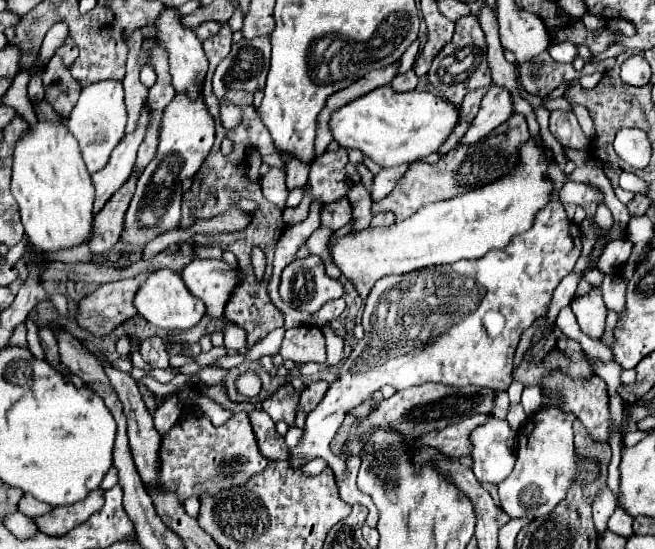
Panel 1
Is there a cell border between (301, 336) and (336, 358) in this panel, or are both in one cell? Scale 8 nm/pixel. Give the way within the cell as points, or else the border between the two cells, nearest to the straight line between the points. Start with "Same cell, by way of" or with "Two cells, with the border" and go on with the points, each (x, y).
Two cells, with the border (322, 328), (323, 335), (325, 336), (326, 345), (326, 361), (324, 364)

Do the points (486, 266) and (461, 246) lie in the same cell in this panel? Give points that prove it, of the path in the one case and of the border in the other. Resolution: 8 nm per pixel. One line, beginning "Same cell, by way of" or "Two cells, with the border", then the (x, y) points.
Two cells, with the border (413, 272), (437, 265), (448, 265), (463, 259), (480, 259), (489, 251), (504, 249), (515, 235), (528, 231)

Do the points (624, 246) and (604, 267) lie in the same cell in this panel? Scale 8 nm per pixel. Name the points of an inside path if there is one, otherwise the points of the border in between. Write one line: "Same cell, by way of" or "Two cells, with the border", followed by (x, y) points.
Same cell, by way of (605, 265)

